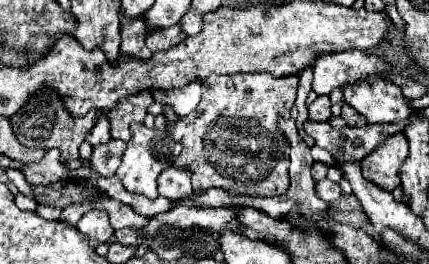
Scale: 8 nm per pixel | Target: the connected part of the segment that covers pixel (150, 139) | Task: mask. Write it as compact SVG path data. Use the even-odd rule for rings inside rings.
M132 123L130 131L132 131L132 139L128 141L128 147L122 155L122 165L118 167L116 175L120 177L126 191L144 195L148 199L156 199L158 197L156 179L170 163L166 163L168 159L158 161L154 153L158 149L170 149L168 153L172 153L172 147L166 145L174 145L174 143L166 139L164 133L156 129L148 129L142 123Z

